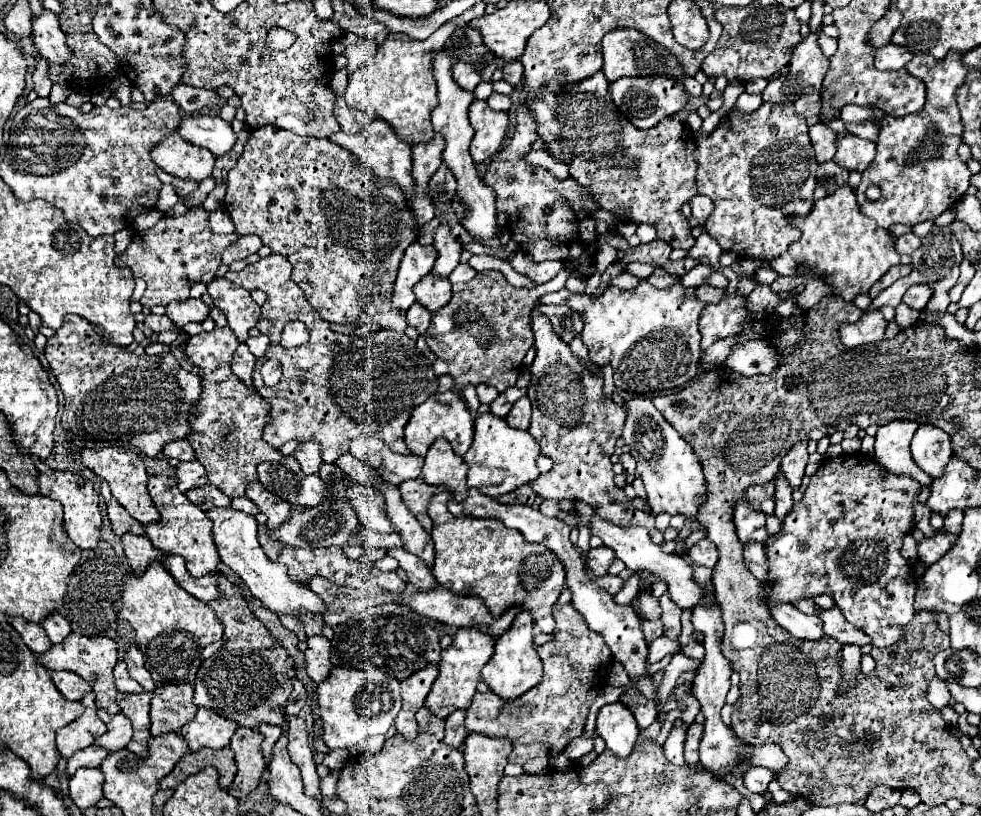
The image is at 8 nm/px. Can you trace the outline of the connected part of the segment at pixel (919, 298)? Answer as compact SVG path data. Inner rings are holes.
M913 285L913 287L909 287L907 293L903 295L903 303L909 305L911 309L923 311L931 297L933 297L933 289L929 289L929 285Z

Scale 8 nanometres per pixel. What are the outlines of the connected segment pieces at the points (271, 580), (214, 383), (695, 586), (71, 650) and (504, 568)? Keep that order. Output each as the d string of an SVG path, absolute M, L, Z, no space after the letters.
M231 507L207 511L207 517L213 521L213 541L217 545L221 561L245 581L249 591L257 599L261 599L261 603L267 609L271 609L273 613L287 613L287 615L293 615L295 611L309 611L309 613L323 613L325 611L323 601L307 585L293 583L289 579L285 565L273 563L265 557L265 553L257 541L255 517L241 513L241 511L235 511Z
M215 327L211 333L203 331L195 337L189 337L185 343L185 355L189 357L189 361L193 365L197 365L201 369L201 397L199 397L197 405L191 407L191 415L189 415L191 433L187 435L187 439L191 441L191 445L195 449L197 461L205 467L205 475L207 475L209 483L215 485L217 489L221 489L231 499L243 497L247 485L253 481L259 481L259 477L257 477L257 465L259 463L279 461L283 457L279 449L273 449L261 437L263 429L269 425L269 403L267 403L267 399L263 399L253 387L247 387L233 371L221 371L221 355L231 357L237 347L239 347L239 341L237 341L237 337L233 337L229 327L223 327L223 329Z
M597 513L591 515L591 519L587 521L587 527L589 527L591 535L601 537L605 541L605 545L615 551L615 557L621 559L627 565L627 569L645 569L645 571L651 571L655 577L667 581L669 589L671 589L671 601L677 603L681 609L693 611L701 603L701 599L707 595L707 591L693 579L693 567L687 565L681 555L663 553L661 547L651 541L647 529L641 529L641 527L623 529L623 527L617 527L617 525L609 523L607 519L599 517Z
M69 633L69 637L59 643L59 645L51 645L51 649L43 655L35 655L37 663L43 665L45 669L61 669L61 671L73 671L79 677L83 677L85 681L91 683L95 695L97 695L97 707L103 709L111 709L113 713L119 711L119 707L115 705L115 695L117 689L113 685L113 667L117 663L117 645L113 639L109 637L83 637L77 633Z
M445 491L431 497L427 513L433 521L433 529L431 529L431 537L435 541L433 575L439 585L443 585L445 589L449 589L451 593L461 595L461 597L469 597L469 595L481 597L493 617L501 617L511 607L527 609L535 621L551 615L551 607L557 603L557 599L565 587L565 569L557 561L557 557L553 557L553 553L549 553L549 549L545 549L543 545L533 545L533 543L525 541L517 529L509 529L497 519L475 519L475 517L451 515L447 511Z

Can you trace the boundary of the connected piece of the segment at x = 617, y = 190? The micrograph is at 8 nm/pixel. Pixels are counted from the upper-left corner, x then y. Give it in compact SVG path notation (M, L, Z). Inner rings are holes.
M599 71L593 77L581 81L581 85L575 85L573 89L565 89L565 93L549 93L547 89L541 89L541 93L533 93L533 115L539 123L539 137L547 143L547 151L551 155L557 155L569 165L569 175L577 179L583 187L587 187L593 197L601 203L601 209L607 209L617 215L617 219L633 219L635 223L651 223L657 227L657 237L671 243L671 247L689 251L695 245L695 239L691 235L691 227L687 223L687 217L681 213L681 207L691 201L697 195L695 185L695 135L691 133L687 123L681 123L675 117L665 117L661 123L657 123L649 131L641 131L633 127L617 109L617 105L609 97L609 83L605 75ZM625 155L637 157L637 167L617 167Z

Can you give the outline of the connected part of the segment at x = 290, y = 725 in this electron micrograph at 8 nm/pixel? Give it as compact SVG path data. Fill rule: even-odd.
M289 717L287 719L287 729L289 729L289 755L291 761L301 769L301 777L305 783L305 793L309 797L319 797L319 775L315 771L315 761L313 753L309 749L307 741L307 729L305 721L301 717Z

